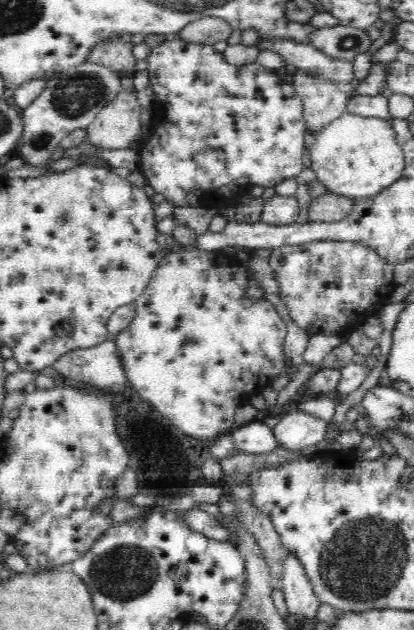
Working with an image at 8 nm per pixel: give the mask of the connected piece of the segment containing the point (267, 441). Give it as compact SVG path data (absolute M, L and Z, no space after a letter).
M253 420L246 424L237 425L231 432L237 453L270 453L279 447L279 442L273 434L273 428L268 422Z

